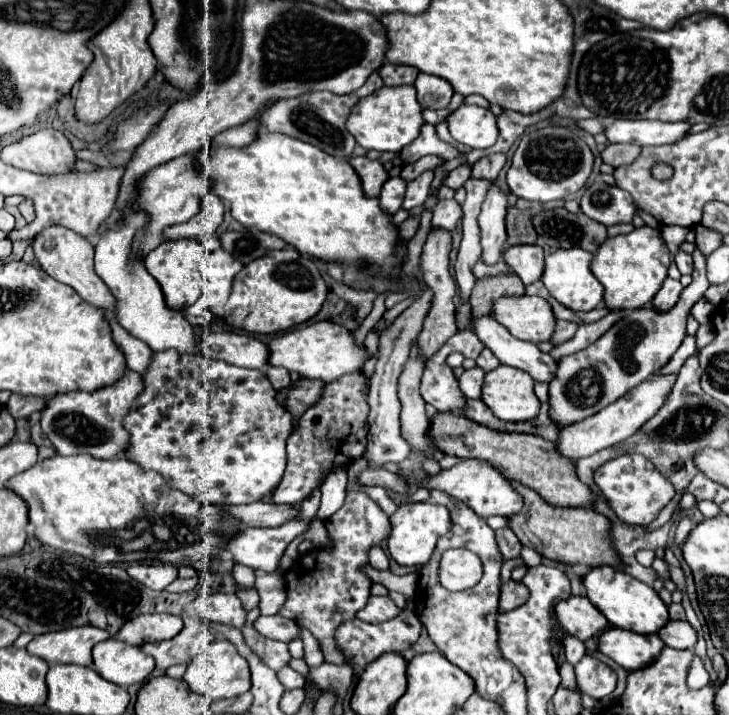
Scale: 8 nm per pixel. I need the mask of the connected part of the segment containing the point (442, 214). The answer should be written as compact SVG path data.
M439 200L439 204L433 208L431 228L453 232L459 220L461 220L461 206L455 200Z

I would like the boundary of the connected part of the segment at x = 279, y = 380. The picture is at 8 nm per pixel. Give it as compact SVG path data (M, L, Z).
M267 366L267 368L265 368L265 374L267 374L267 378L271 380L271 384L273 384L273 388L275 388L275 390L283 390L283 388L287 388L287 386L291 384L289 372L287 372L285 368Z

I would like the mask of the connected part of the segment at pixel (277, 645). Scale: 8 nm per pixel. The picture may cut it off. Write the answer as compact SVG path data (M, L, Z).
M255 606L249 614L247 614L247 624L243 628L243 636L245 636L245 642L251 646L253 652L259 654L259 658L271 666L275 672L281 670L283 666L289 664L291 660L291 654L287 650L287 644L283 642L277 642L277 640L269 640L261 634L257 634L257 630L253 628L253 620L259 616L259 606Z

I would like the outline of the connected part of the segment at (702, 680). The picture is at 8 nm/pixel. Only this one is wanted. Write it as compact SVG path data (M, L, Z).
M693 656L691 666L689 666L689 676L687 676L687 684L689 688L701 688L709 682L709 672L705 670L703 662L699 656Z

